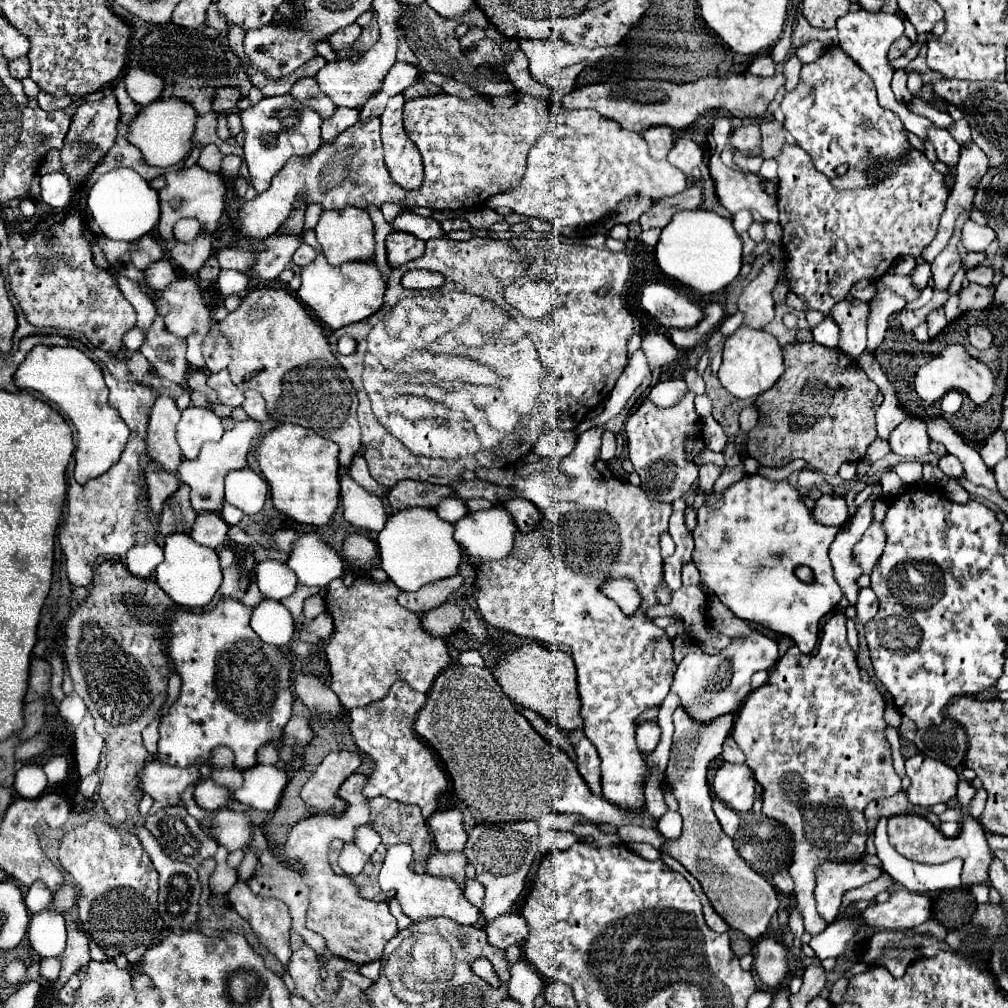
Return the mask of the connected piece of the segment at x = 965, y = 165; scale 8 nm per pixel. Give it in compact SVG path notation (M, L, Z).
M970 141L968 145L964 145L962 153L960 153L960 161L958 161L958 175L956 175L956 183L954 189L950 191L948 203L946 203L946 211L940 219L940 227L938 233L934 237L934 241L928 245L928 249L924 249L922 257L932 263L936 259L936 255L948 245L950 237L954 235L954 225L956 219L962 217L968 207L972 205L972 199L978 191L980 181L984 179L984 175L988 173L988 157L980 151L980 147Z

